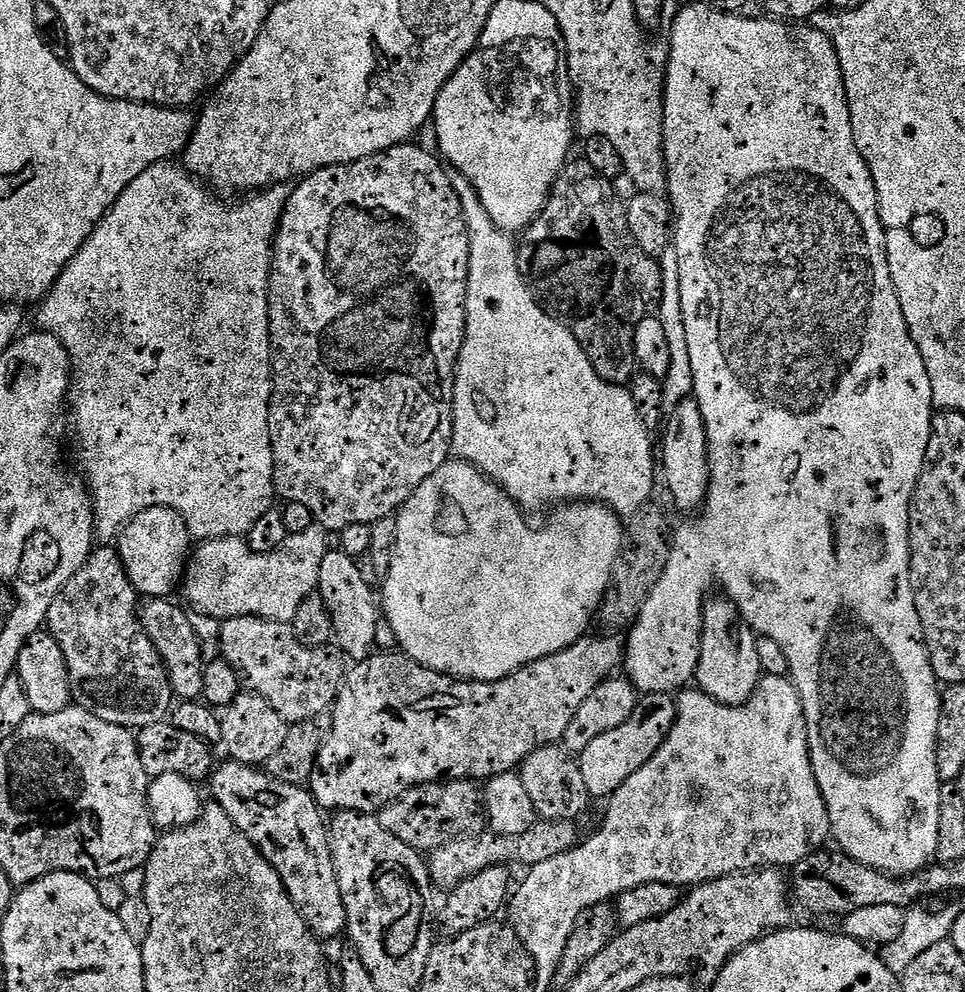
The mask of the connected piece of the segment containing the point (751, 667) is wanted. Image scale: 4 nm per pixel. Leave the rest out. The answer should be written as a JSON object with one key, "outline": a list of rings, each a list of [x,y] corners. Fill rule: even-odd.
{"outline":[[[727,598],[709,599],[704,606],[704,621],[700,627],[700,657],[695,683],[699,691],[726,706],[740,708],[760,685],[760,648],[758,637],[742,618],[739,610]]]}

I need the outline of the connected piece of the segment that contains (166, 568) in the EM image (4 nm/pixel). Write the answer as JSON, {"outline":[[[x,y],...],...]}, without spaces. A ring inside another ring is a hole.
{"outline":[[[152,507],[142,514],[136,515],[119,533],[116,540],[116,549],[120,560],[124,564],[127,576],[136,592],[147,599],[167,599],[172,592],[179,589],[187,571],[187,563],[192,553],[192,539],[189,528],[181,515],[170,507]]]}

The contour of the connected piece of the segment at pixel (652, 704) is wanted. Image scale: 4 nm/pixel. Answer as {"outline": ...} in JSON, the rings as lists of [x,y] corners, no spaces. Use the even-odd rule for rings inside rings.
{"outline":[[[653,692],[645,693],[636,703],[634,714],[622,726],[609,730],[607,734],[602,734],[595,742],[590,742],[586,750],[579,753],[578,763],[582,770],[582,778],[586,781],[586,790],[589,797],[604,796],[610,798],[626,782],[626,778],[636,773],[658,752],[662,742],[669,736],[670,730],[676,721],[676,701],[669,693]]]}

